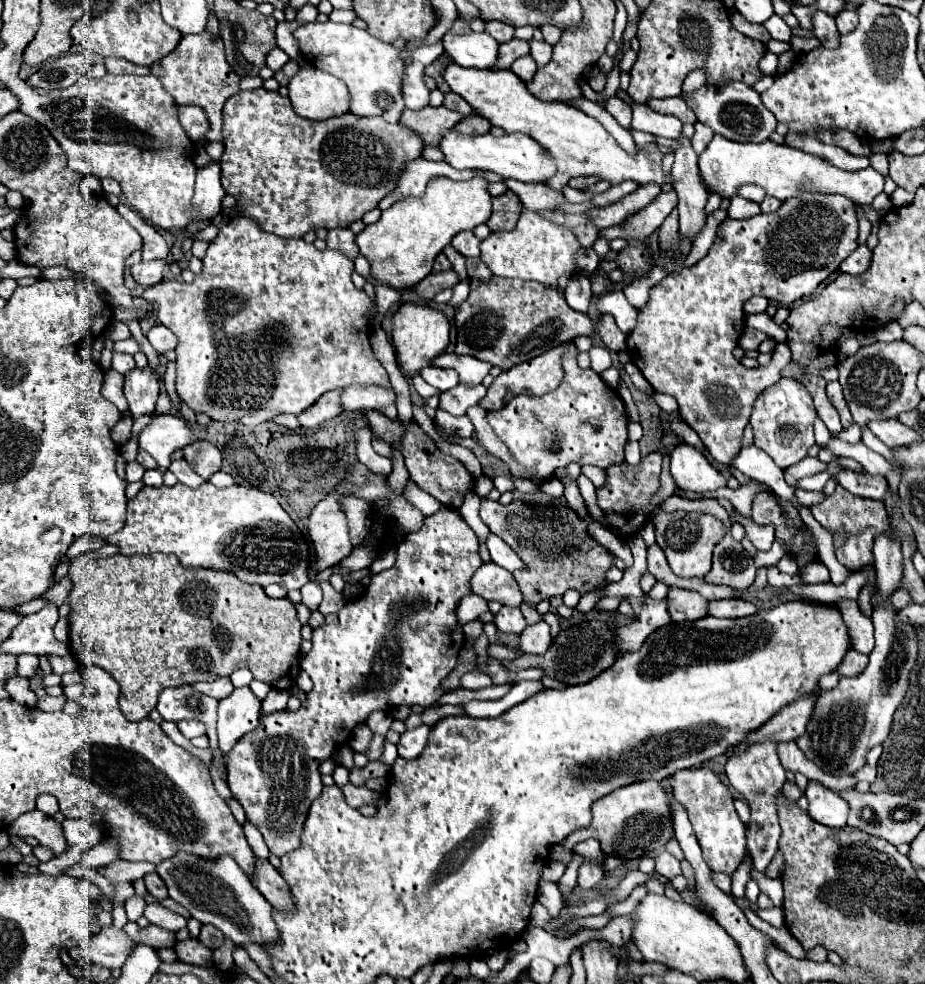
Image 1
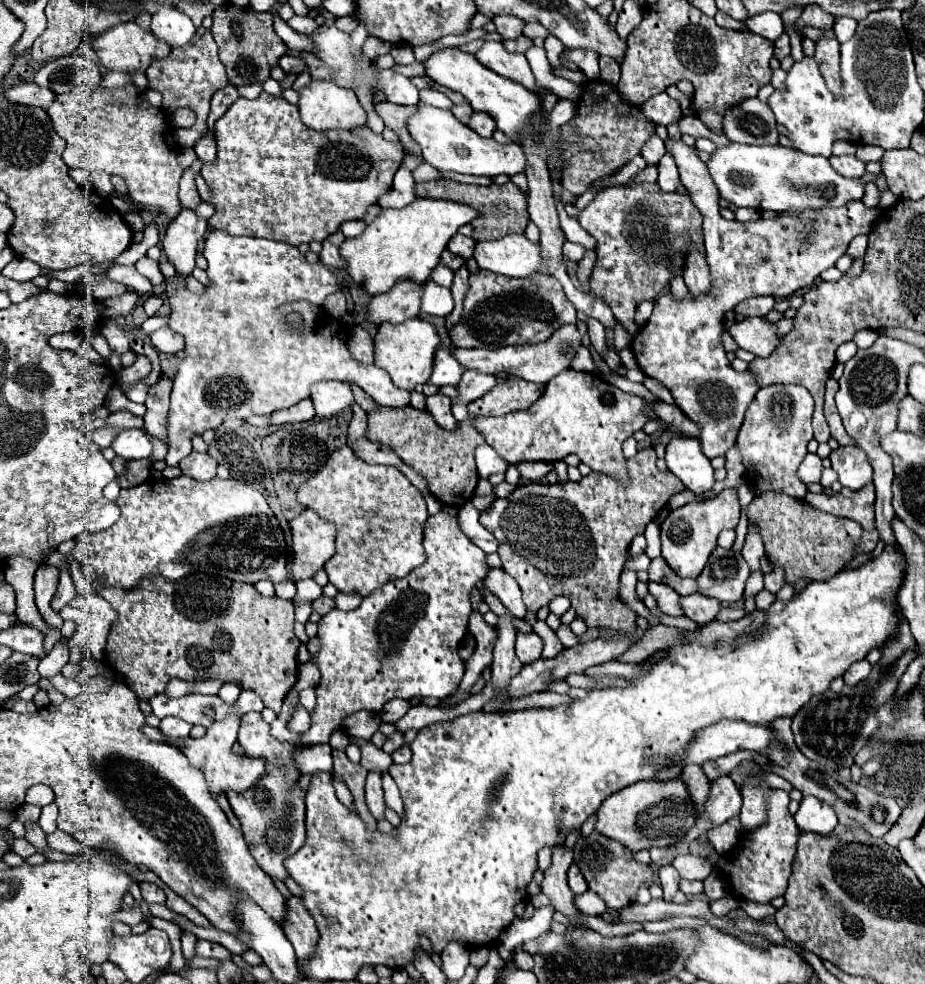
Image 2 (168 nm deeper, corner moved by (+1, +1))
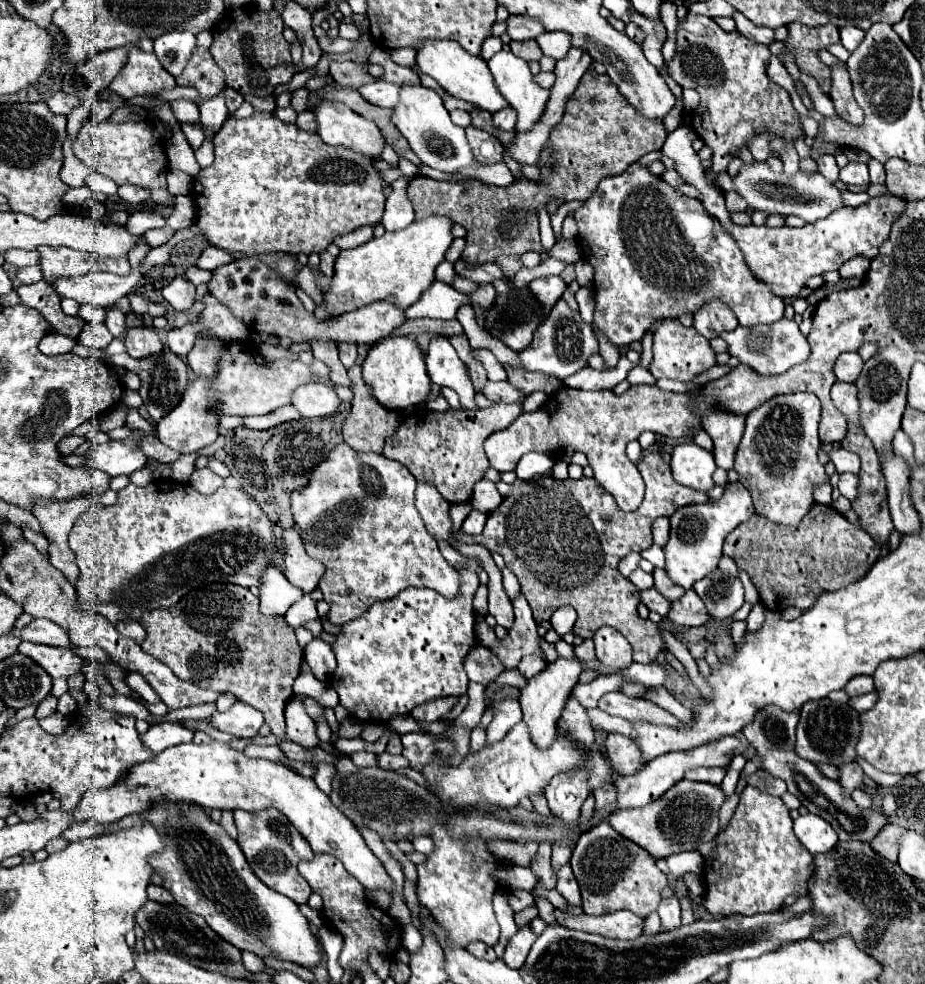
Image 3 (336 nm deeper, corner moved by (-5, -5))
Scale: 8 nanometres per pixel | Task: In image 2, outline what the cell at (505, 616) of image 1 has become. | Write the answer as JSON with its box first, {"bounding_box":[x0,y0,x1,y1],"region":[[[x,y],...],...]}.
{"bounding_box":[483,613,521,713],"region":[[[507,613],[503,617],[499,617],[499,625],[497,625],[497,645],[495,645],[495,659],[491,665],[491,683],[495,687],[495,695],[489,703],[485,703],[483,711],[485,713],[497,713],[503,711],[503,705],[511,699],[507,693],[507,683],[511,677],[515,677],[521,671],[521,661],[515,655],[515,627],[513,627],[513,615]]]}

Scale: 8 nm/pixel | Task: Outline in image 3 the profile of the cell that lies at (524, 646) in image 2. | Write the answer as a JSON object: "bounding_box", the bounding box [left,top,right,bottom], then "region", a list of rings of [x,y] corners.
{"bounding_box":[517,655,547,679],"region":[[[527,655],[527,657],[523,657],[519,661],[519,667],[517,669],[523,673],[525,679],[531,679],[535,673],[543,671],[545,667],[547,667],[547,661],[543,657],[539,657],[539,655]]]}

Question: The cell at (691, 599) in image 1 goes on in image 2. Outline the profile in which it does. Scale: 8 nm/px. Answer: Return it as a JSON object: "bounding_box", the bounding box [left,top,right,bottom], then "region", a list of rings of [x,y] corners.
{"bounding_box":[649,581,681,617],"region":[[[649,581],[649,593],[655,597],[657,607],[659,607],[665,615],[673,615],[673,617],[679,617],[679,615],[681,615],[679,595],[677,595],[671,587],[665,587],[665,585],[661,585],[661,583]]]}

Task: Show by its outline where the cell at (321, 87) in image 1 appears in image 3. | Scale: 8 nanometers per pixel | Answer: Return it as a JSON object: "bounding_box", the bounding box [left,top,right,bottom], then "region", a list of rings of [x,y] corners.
{"bounding_box":[313,101,385,157],"region":[[[321,101],[313,113],[317,119],[317,135],[327,145],[345,145],[371,157],[381,155],[385,139],[373,121],[359,117],[339,101]]]}

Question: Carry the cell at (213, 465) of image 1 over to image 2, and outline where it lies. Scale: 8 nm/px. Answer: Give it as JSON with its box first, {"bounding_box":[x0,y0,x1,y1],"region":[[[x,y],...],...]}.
{"bounding_box":[179,453,217,481],"region":[[[189,453],[179,463],[183,475],[195,479],[195,481],[209,481],[215,477],[217,461],[209,453]]]}

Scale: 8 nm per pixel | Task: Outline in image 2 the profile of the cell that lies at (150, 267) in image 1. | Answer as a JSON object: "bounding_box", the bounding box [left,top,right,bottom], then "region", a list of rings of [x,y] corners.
{"bounding_box":[105,265,151,293],"region":[[[113,265],[111,269],[105,271],[105,275],[115,281],[115,283],[123,283],[125,287],[137,291],[137,293],[149,293],[151,291],[151,283],[149,279],[145,279],[143,275],[137,273],[135,267],[125,267],[125,265]]]}

